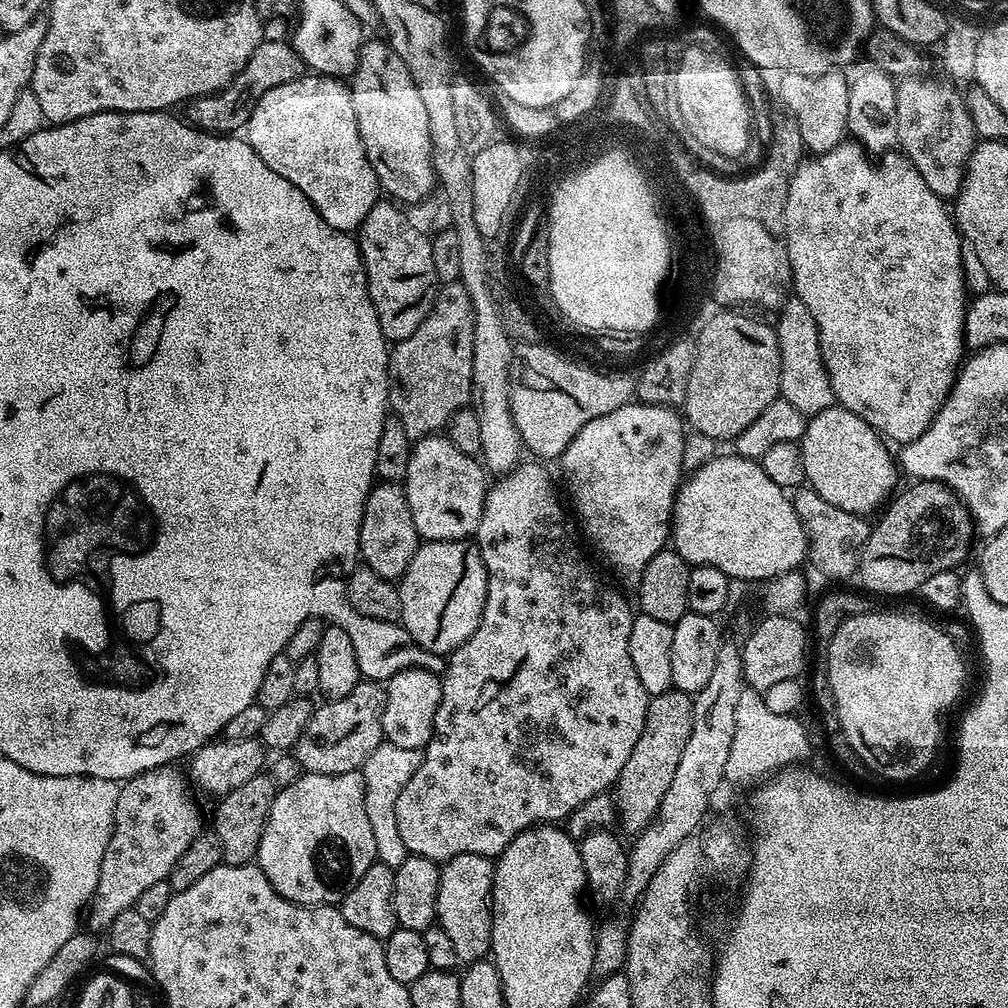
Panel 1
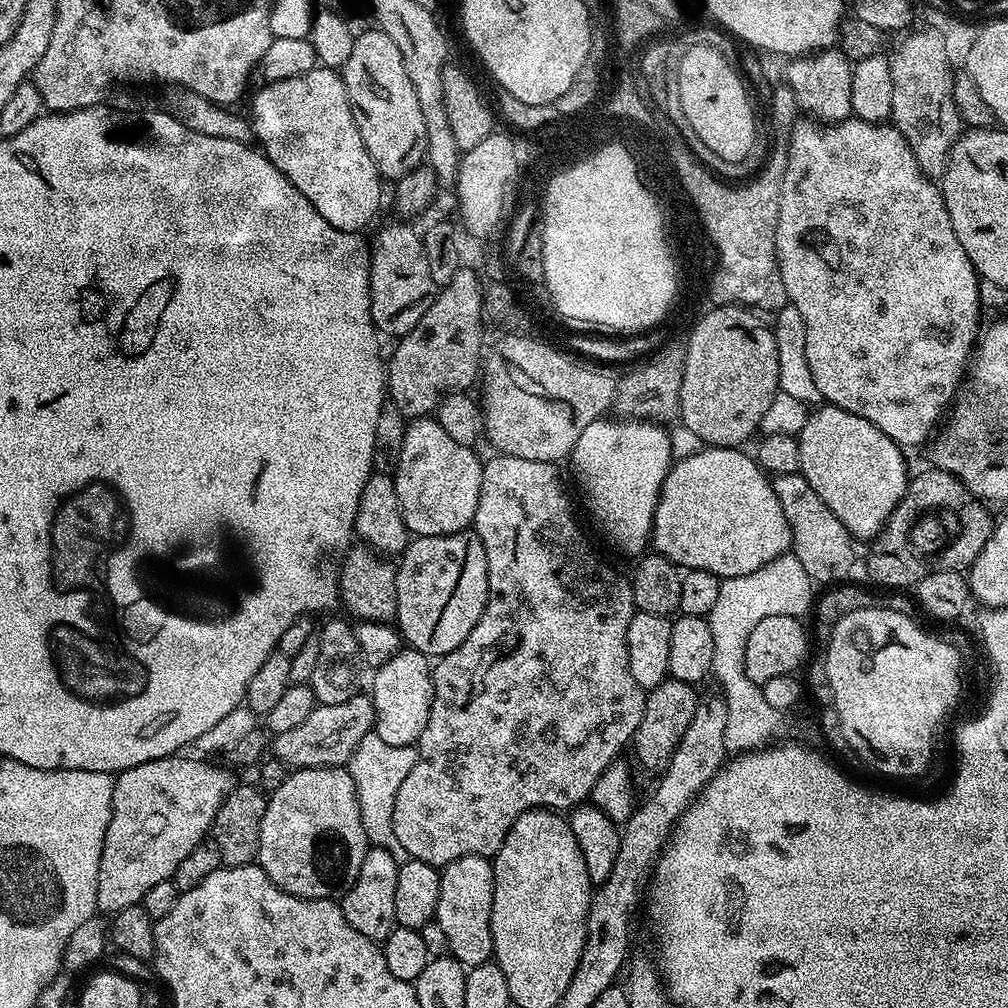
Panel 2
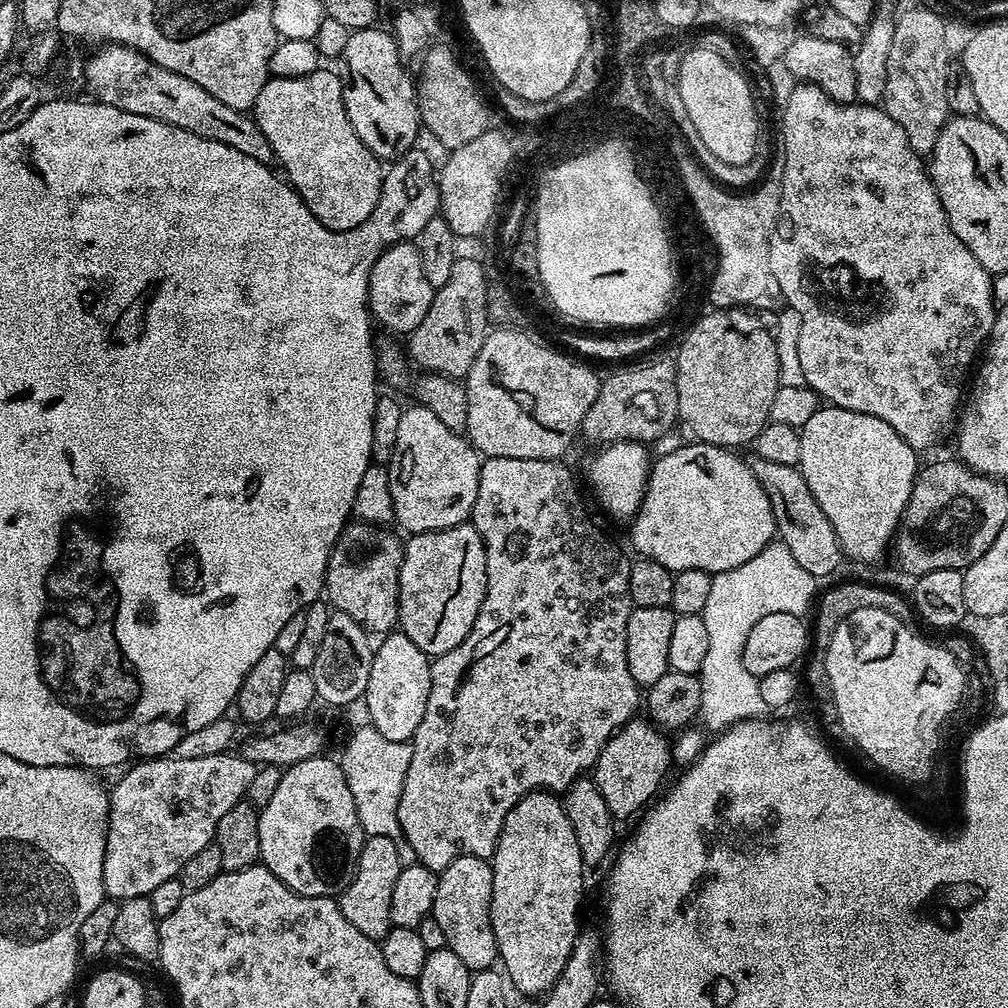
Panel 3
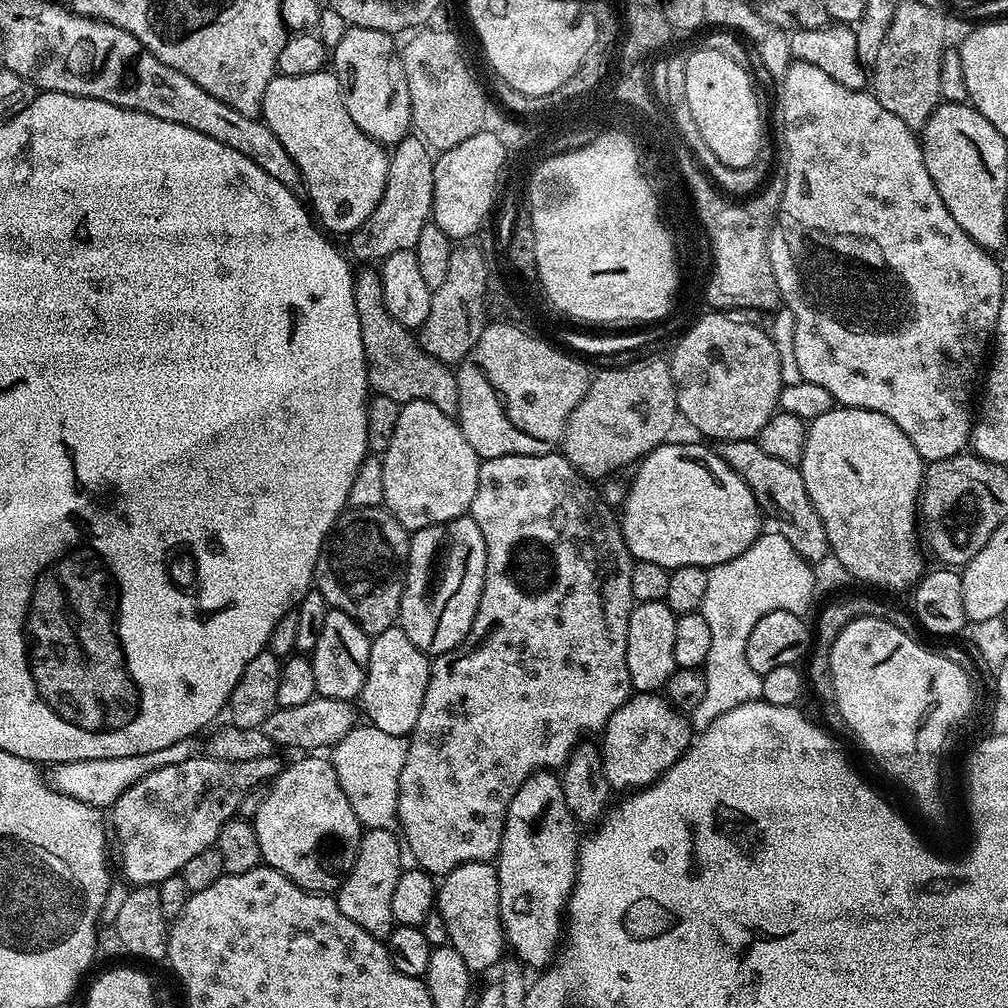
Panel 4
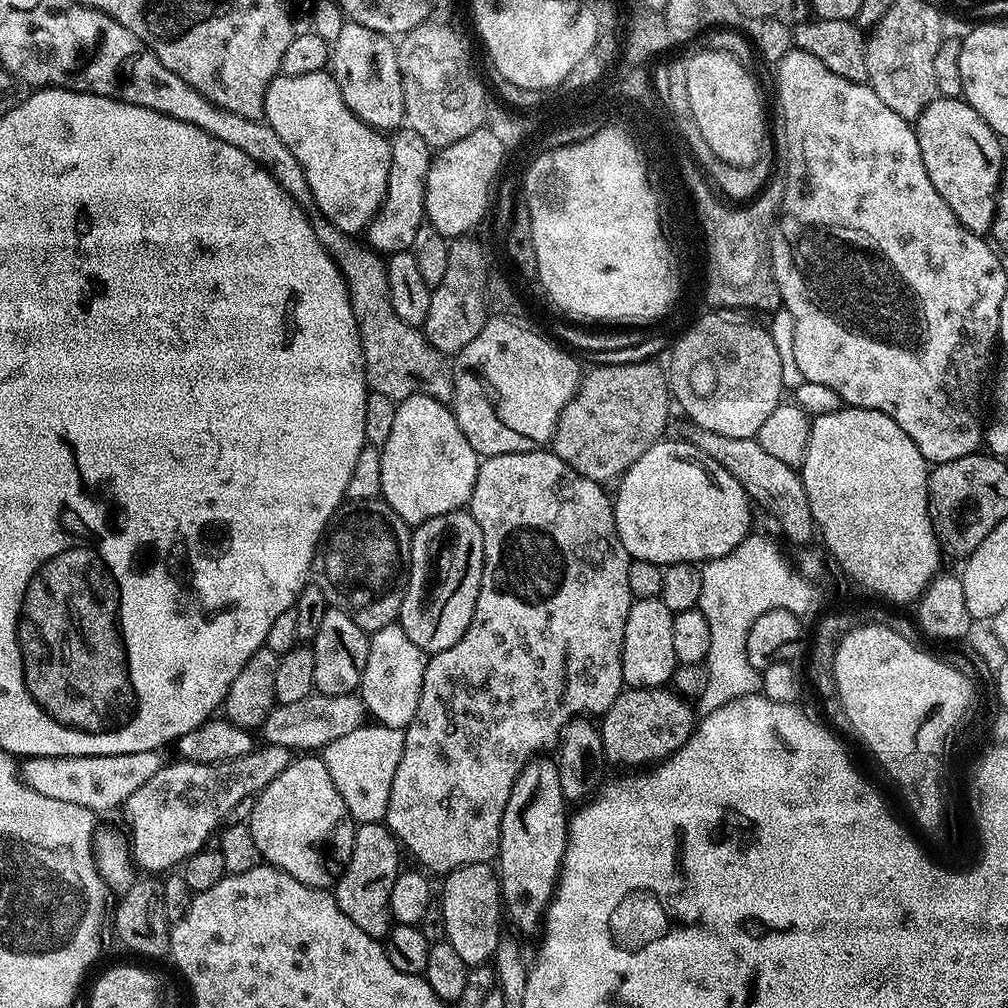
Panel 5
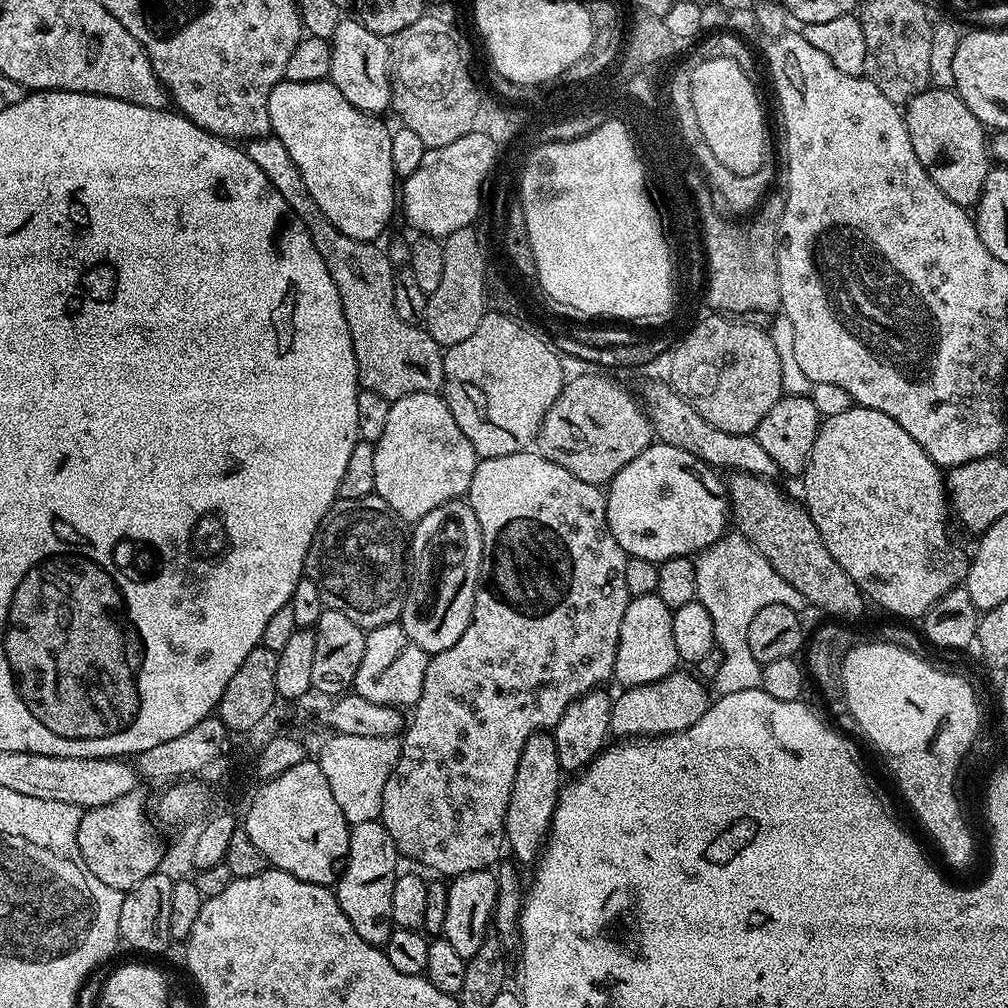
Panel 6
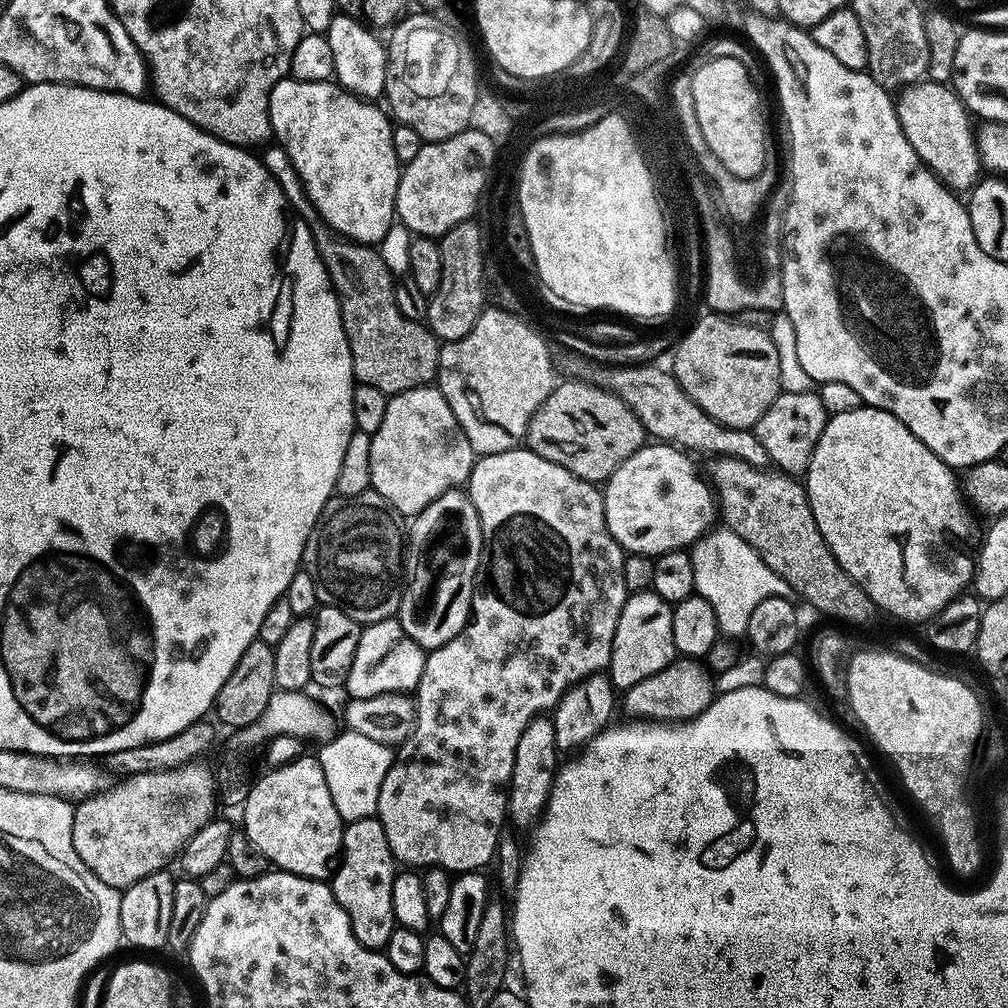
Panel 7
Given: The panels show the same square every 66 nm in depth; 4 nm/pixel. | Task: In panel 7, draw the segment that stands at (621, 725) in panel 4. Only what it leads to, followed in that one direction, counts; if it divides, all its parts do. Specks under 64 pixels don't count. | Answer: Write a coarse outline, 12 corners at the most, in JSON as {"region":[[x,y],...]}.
{"region":[[681,657],[627,689],[645,717],[693,720],[716,699],[713,673]]}

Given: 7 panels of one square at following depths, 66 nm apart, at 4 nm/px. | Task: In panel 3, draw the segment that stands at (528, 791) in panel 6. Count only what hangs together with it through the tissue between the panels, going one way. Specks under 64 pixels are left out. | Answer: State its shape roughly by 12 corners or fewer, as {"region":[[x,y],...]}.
{"region":[[521,796],[490,858],[515,991],[556,985],[586,865],[561,797]]}

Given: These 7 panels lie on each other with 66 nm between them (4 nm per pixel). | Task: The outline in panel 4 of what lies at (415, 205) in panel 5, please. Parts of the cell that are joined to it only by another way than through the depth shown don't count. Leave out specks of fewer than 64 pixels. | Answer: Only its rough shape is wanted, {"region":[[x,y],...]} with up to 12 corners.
{"region":[[415,134],[391,149],[386,190],[362,232],[413,251],[430,223],[433,153]]}

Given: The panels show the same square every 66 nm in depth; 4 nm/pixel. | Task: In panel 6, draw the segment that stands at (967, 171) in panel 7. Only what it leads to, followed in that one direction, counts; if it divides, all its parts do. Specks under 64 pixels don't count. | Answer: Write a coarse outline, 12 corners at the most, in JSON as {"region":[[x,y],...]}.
{"region":[[955,91],[902,115],[918,162],[950,202],[975,205],[990,140]]}

